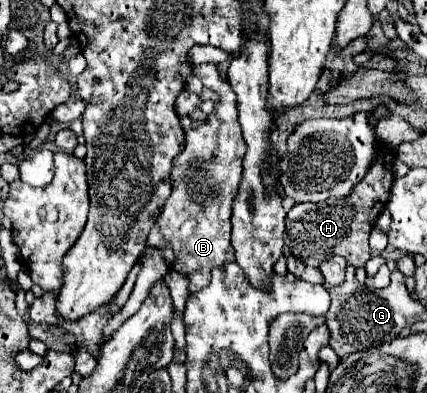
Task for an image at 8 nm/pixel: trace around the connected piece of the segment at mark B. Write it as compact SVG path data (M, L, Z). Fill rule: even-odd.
M204 63L194 67L194 75L220 97L214 113L198 129L186 131L186 147L172 165L172 195L156 217L148 235L148 245L160 247L170 269L190 277L190 293L210 283L210 271L228 261L234 261L230 245L232 203L242 181L242 159L246 143L236 113L236 97L228 81L222 81L218 65Z

